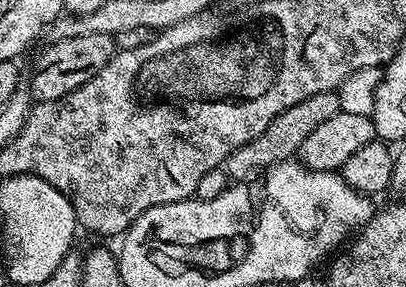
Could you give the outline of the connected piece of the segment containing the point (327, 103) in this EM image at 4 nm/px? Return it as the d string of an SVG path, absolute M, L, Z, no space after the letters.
M338 91L313 94L313 98L305 98L305 102L297 102L297 106L289 106L289 110L277 114L277 118L273 118L273 122L269 122L269 126L265 126L265 130L257 134L257 138L253 138L253 142L245 142L245 146L229 154L225 165L228 177L235 182L247 182L275 164L292 159L298 153L301 142L309 138L310 132L316 126L321 126L321 122L333 118L333 114L338 112L340 112Z

